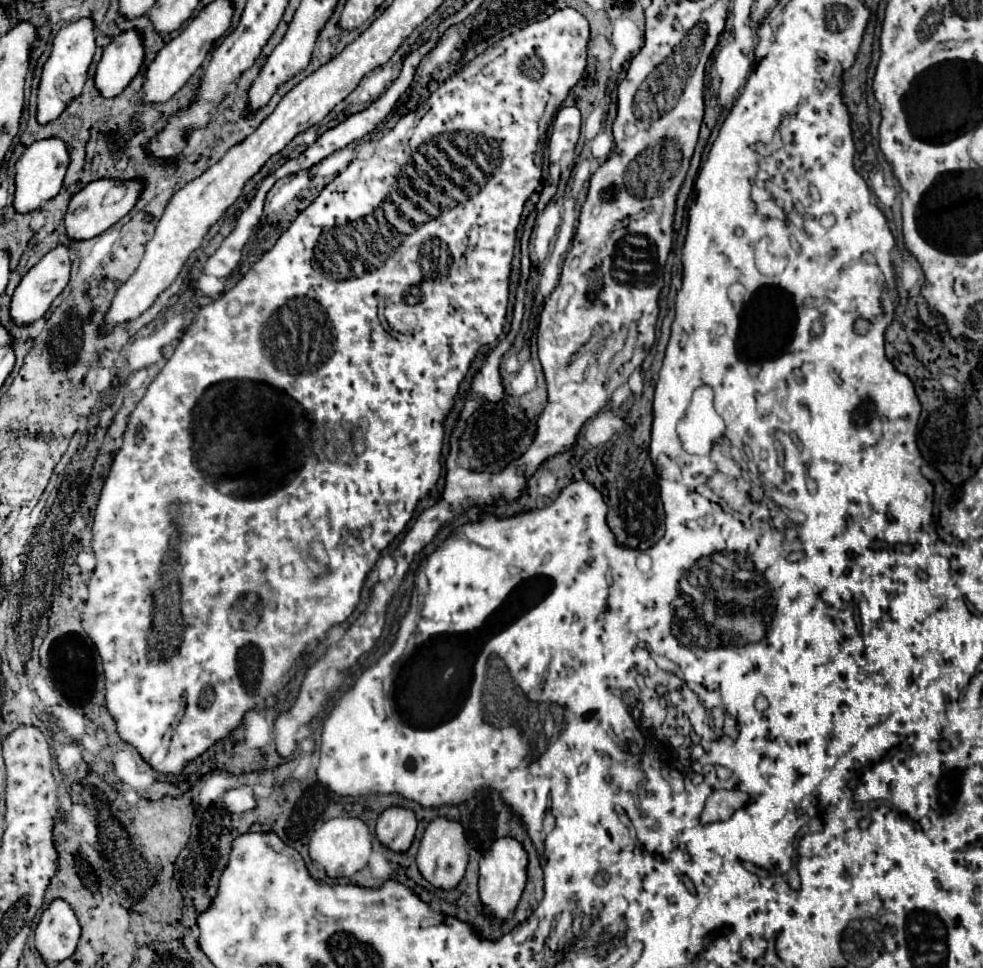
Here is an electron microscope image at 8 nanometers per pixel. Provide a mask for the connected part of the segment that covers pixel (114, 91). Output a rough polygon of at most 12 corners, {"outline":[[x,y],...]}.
{"outline":[[127,29],[103,51],[95,85],[119,95],[145,59],[143,33]]}

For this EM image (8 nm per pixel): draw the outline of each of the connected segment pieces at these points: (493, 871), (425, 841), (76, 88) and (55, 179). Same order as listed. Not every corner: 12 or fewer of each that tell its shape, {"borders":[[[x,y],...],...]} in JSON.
{"borders":[[[499,837],[481,859],[479,897],[499,921],[517,907],[527,851]],[[431,819],[417,865],[435,887],[463,879],[469,845],[463,825]],[[95,23],[59,29],[43,67],[37,121],[47,123],[83,91]],[[59,137],[35,141],[17,161],[15,211],[53,199],[71,155]]]}

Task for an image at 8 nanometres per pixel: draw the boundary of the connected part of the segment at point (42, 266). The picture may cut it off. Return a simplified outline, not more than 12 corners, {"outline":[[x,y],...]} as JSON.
{"outline":[[57,245],[15,289],[19,325],[45,315],[69,283],[73,251]]}

